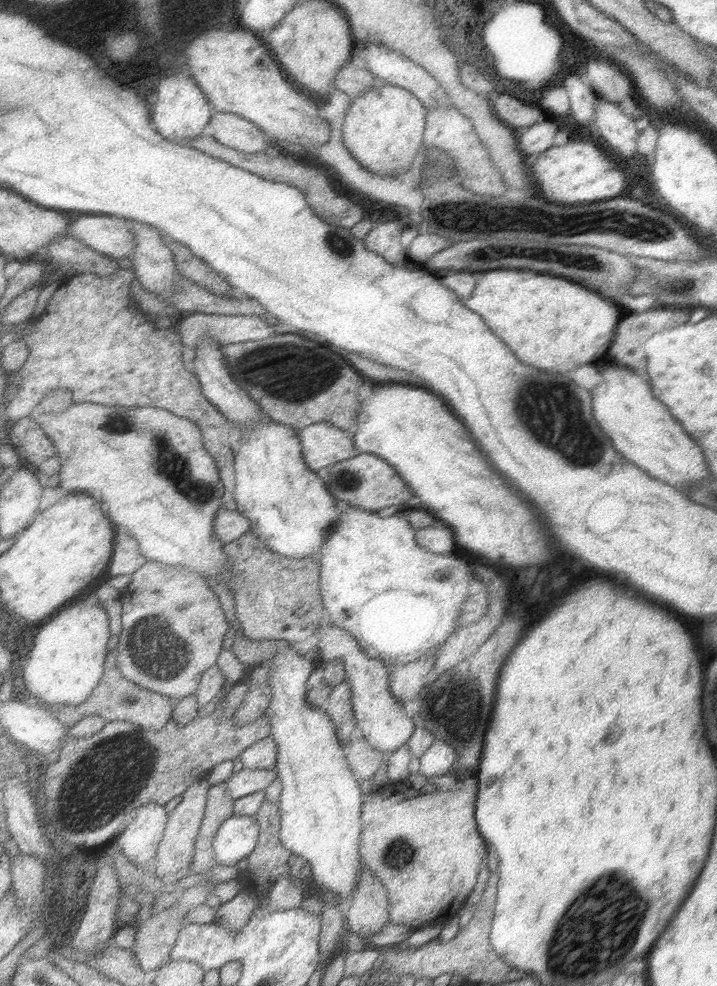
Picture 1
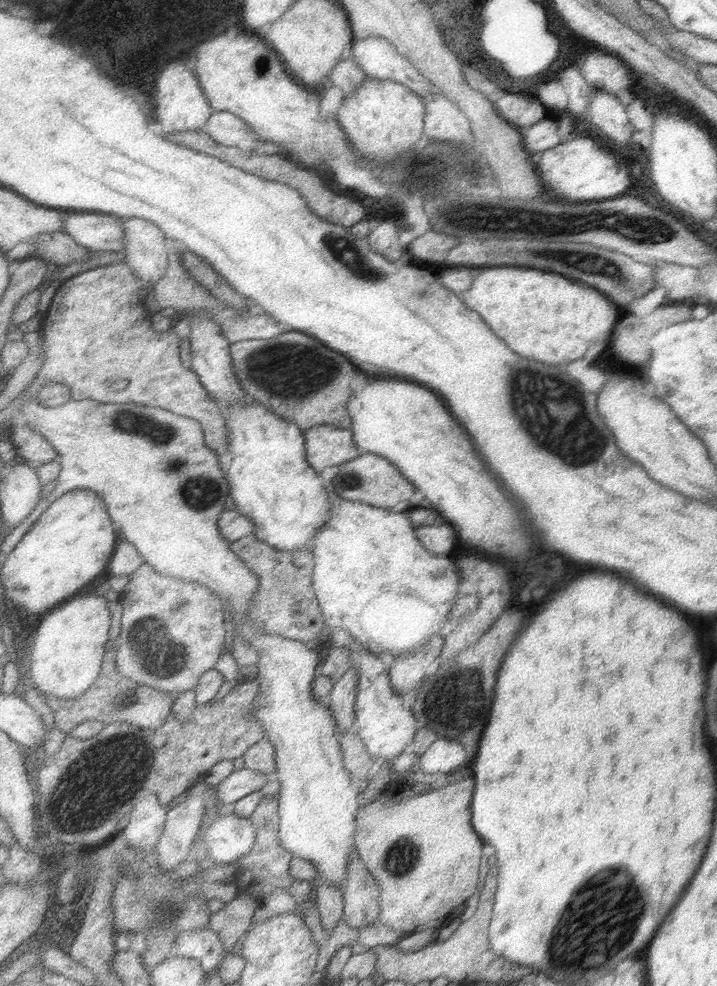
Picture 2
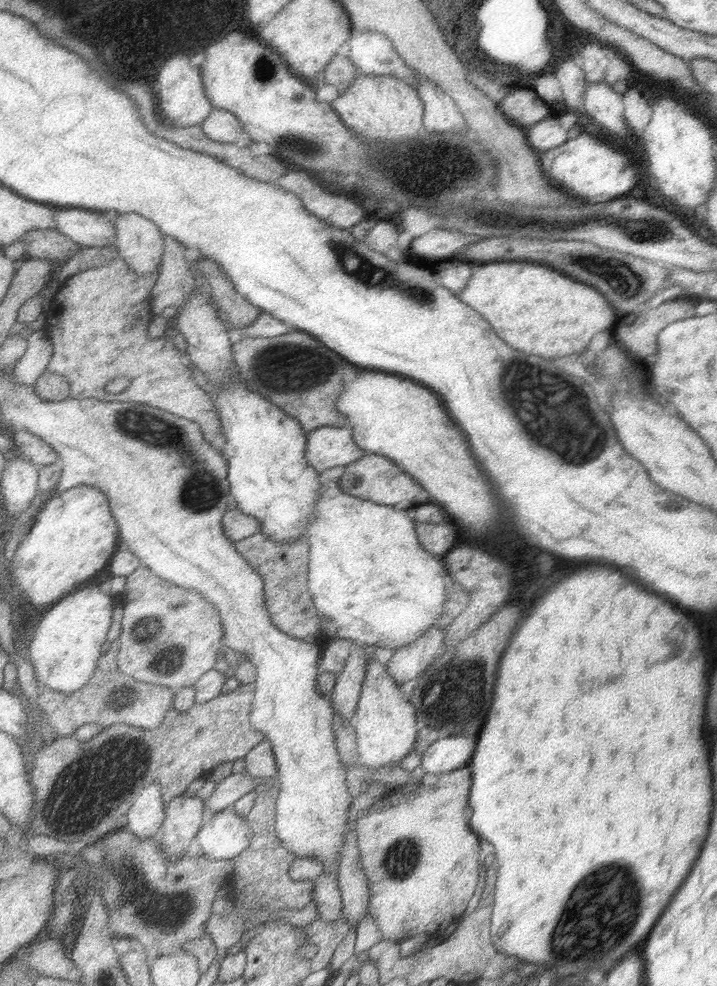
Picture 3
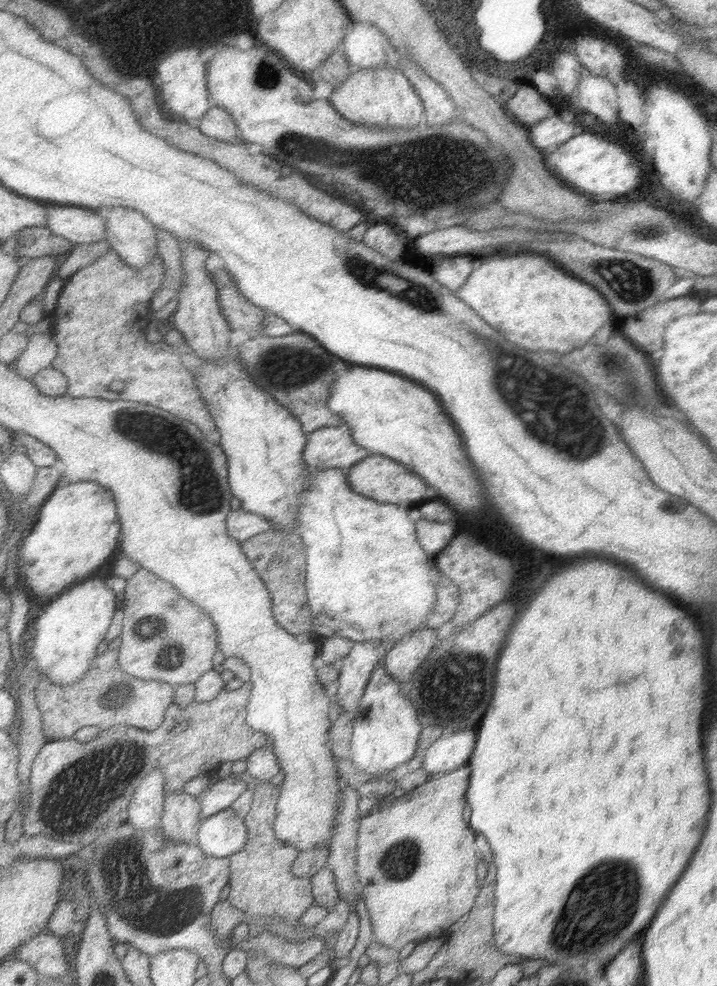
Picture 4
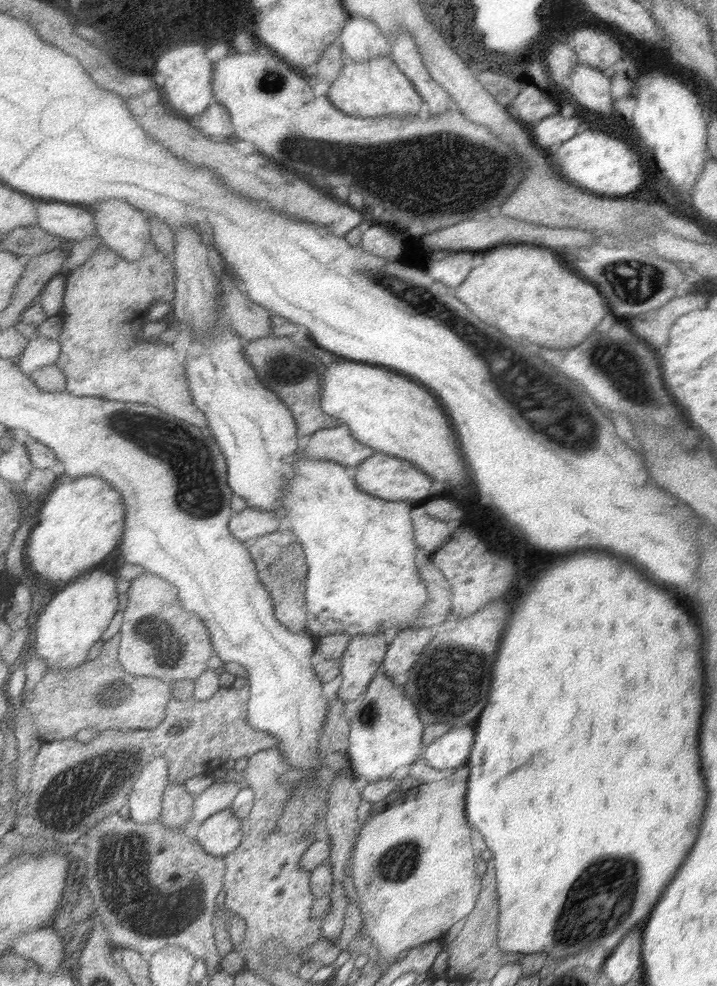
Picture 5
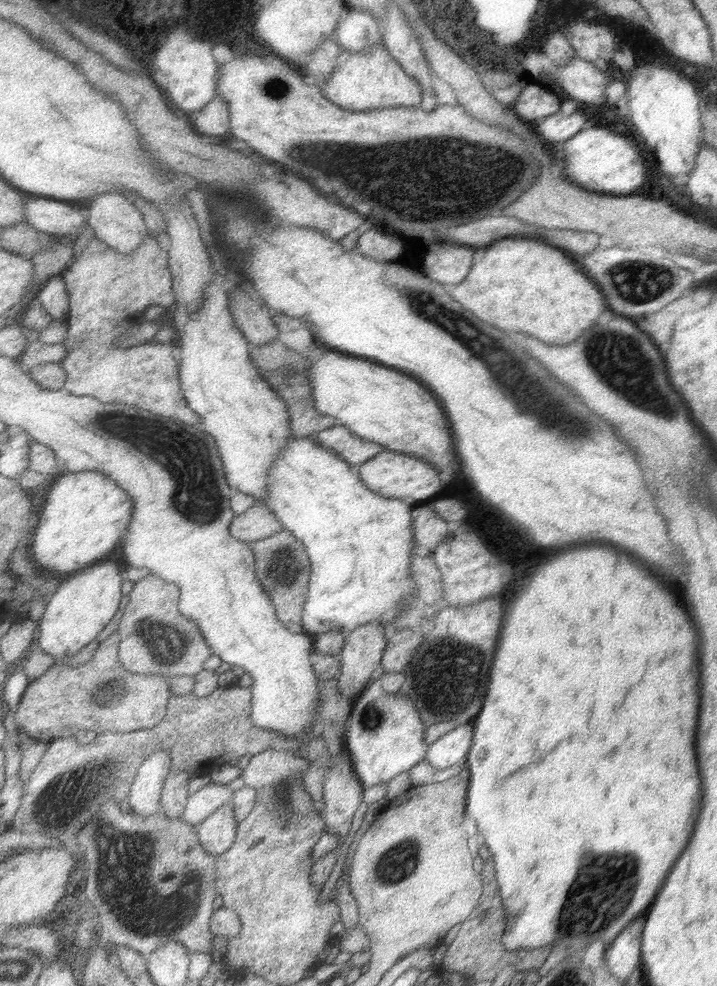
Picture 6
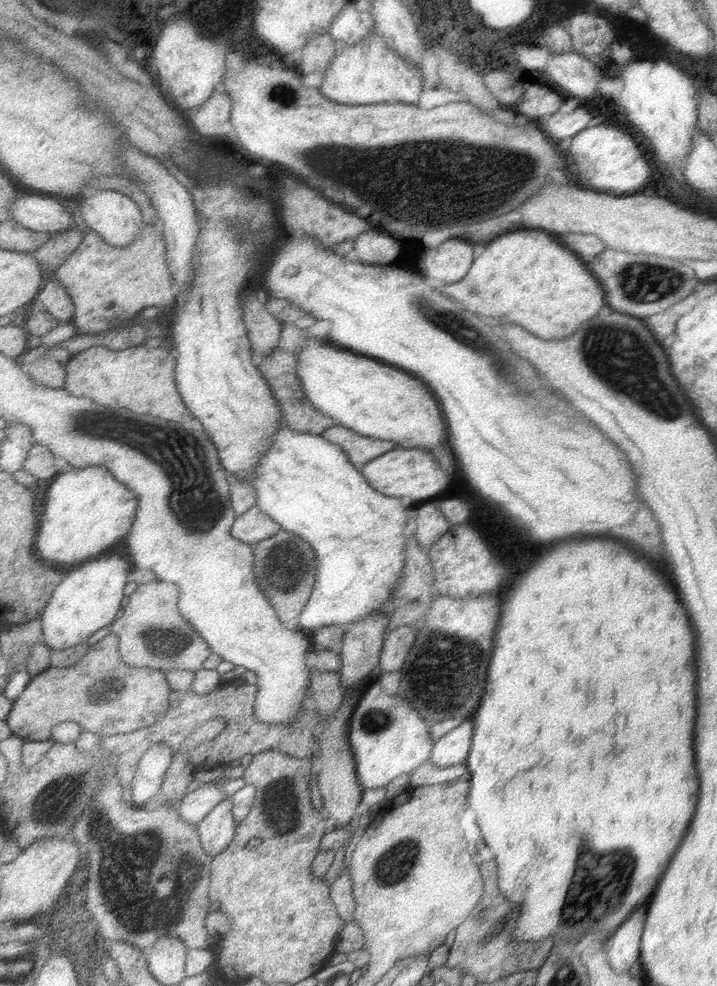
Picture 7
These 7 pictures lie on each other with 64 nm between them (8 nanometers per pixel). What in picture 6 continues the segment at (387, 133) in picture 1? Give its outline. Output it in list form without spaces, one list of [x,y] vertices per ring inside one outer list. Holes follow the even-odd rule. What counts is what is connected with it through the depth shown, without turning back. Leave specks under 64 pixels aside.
[[[375,44],[373,48],[363,48],[359,52],[343,48],[341,66],[337,66],[333,76],[327,80],[325,96],[347,110],[371,110],[391,106],[419,108],[425,98],[425,88],[421,86],[421,80],[409,74],[385,44]]]

